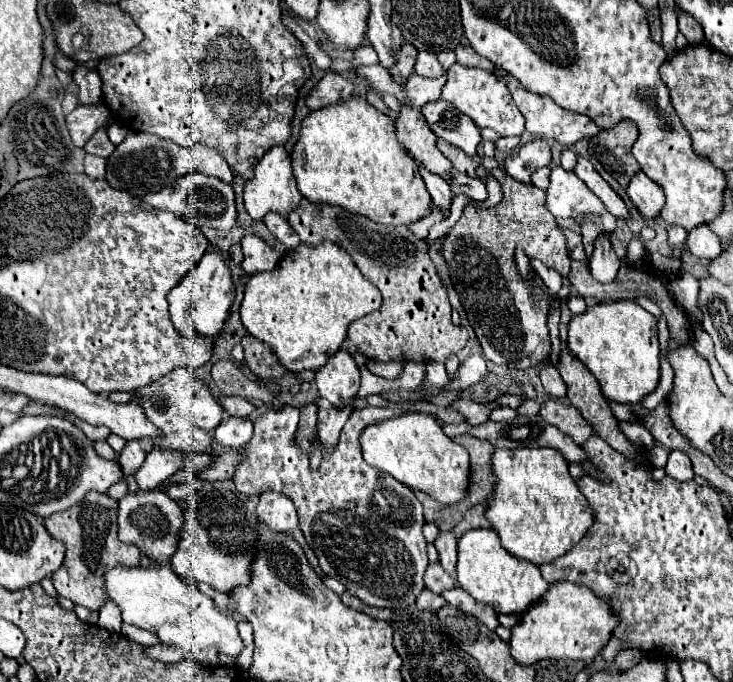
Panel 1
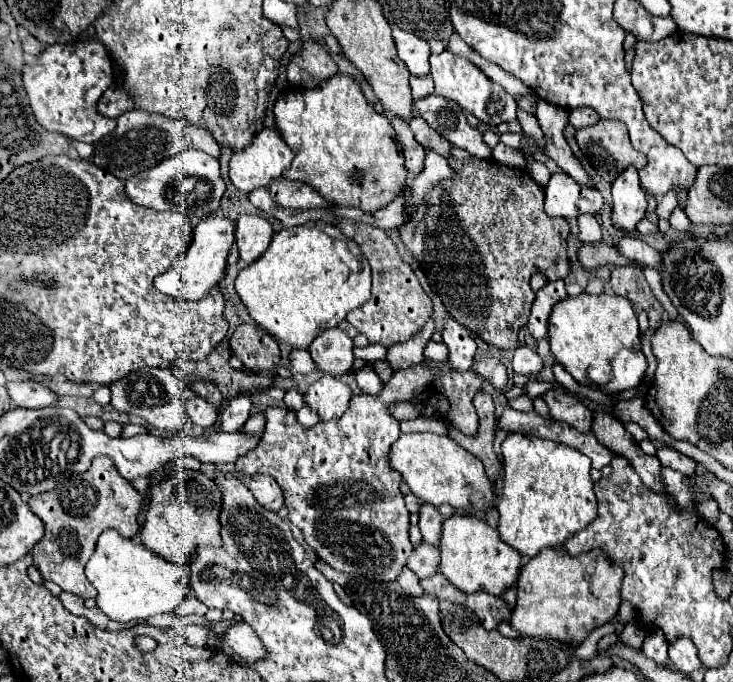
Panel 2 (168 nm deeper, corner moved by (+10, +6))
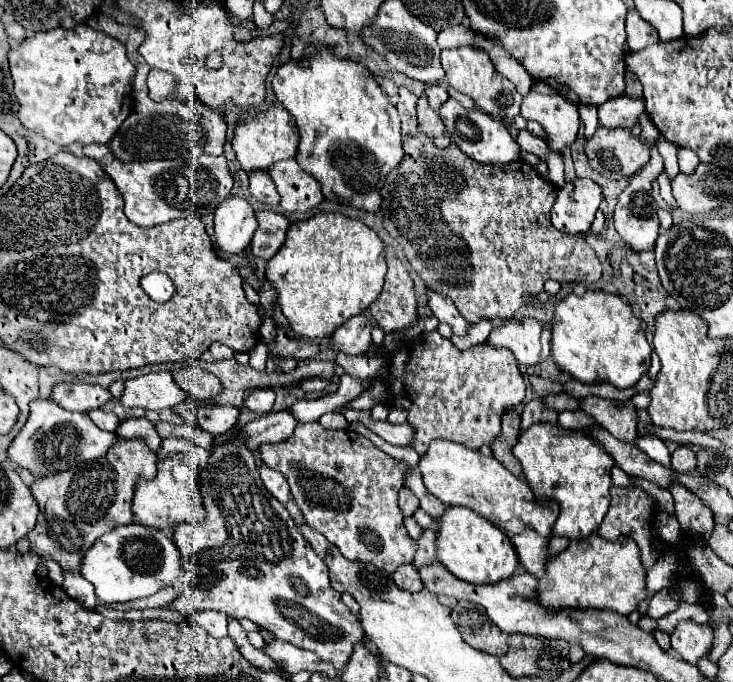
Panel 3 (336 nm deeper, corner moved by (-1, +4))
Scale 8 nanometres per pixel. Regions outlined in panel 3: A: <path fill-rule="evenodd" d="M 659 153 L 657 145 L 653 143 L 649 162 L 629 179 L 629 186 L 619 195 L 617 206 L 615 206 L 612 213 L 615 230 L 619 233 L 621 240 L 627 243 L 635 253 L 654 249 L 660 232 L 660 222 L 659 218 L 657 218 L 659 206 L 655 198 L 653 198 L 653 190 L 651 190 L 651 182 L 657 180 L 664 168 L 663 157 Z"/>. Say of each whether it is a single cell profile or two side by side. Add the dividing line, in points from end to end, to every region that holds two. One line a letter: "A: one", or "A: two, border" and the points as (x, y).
A: one

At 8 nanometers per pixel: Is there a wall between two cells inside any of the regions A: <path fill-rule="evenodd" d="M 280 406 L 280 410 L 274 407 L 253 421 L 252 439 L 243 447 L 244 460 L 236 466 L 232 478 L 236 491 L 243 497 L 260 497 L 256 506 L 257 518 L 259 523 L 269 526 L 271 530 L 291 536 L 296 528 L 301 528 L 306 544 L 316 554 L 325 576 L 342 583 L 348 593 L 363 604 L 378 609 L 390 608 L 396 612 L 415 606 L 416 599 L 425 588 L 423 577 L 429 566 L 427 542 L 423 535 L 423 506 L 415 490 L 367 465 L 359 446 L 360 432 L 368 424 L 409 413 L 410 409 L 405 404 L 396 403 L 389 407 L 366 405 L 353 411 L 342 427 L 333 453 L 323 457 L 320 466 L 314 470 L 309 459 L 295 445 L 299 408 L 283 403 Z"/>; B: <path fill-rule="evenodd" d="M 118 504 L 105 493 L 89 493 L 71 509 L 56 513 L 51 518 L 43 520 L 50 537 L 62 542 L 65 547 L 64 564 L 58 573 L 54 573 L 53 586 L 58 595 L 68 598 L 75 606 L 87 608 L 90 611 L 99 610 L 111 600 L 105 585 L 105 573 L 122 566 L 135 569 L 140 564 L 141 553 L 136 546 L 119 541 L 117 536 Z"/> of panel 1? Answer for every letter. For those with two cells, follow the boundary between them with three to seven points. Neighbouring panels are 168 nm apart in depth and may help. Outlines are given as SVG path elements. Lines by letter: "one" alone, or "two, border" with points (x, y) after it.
A: two, border (260, 496), (266, 490), (275, 490), (283, 493), (295, 507), (299, 526)
B: one

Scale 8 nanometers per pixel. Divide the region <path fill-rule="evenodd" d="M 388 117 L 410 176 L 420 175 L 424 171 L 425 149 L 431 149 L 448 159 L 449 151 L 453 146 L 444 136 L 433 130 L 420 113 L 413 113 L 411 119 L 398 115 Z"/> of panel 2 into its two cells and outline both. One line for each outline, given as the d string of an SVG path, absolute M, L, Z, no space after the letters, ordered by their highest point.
M413 113L413 118L409 119L409 126L414 133L414 137L425 149L437 152L443 158L448 159L449 151L453 147L450 142L440 133L433 130L420 113Z
M389 115L388 117L393 131L395 131L395 139L405 158L405 167L410 176L420 175L424 171L425 148L414 137L409 126L409 119L398 115Z

